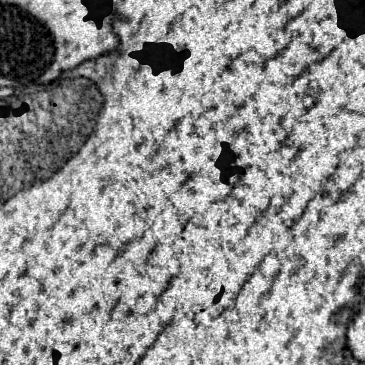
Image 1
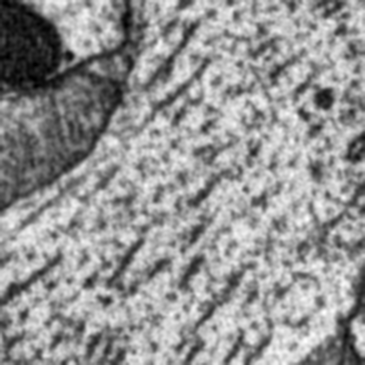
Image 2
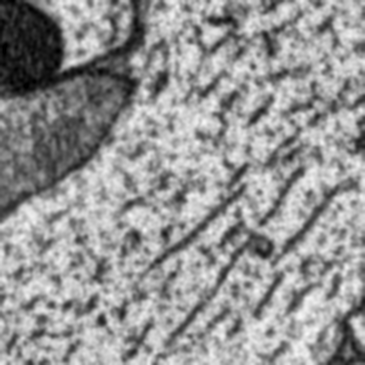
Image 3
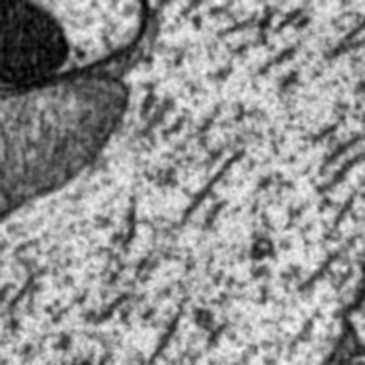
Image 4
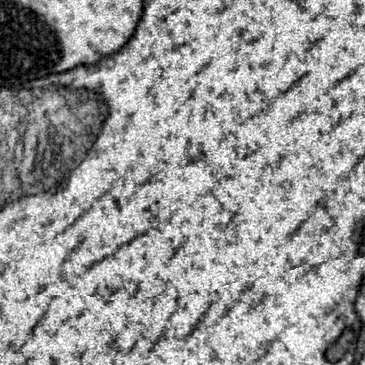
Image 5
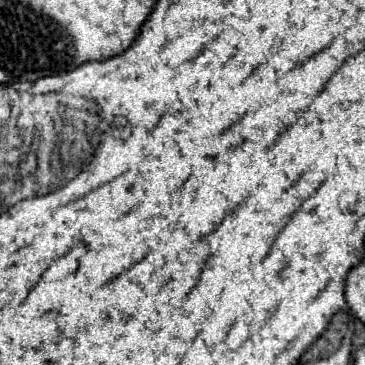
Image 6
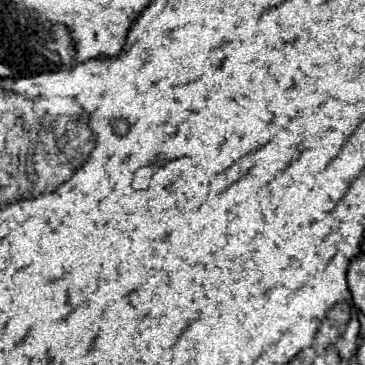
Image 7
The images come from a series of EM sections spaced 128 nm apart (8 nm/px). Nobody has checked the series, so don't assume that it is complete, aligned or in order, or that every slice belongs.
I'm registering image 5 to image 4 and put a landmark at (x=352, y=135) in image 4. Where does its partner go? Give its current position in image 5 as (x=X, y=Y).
(x=342, y=136)

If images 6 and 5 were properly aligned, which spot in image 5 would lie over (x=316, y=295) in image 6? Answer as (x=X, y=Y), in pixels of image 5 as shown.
(x=326, y=294)

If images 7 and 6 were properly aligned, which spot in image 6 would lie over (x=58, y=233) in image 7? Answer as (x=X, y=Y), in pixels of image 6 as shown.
(x=58, y=233)

